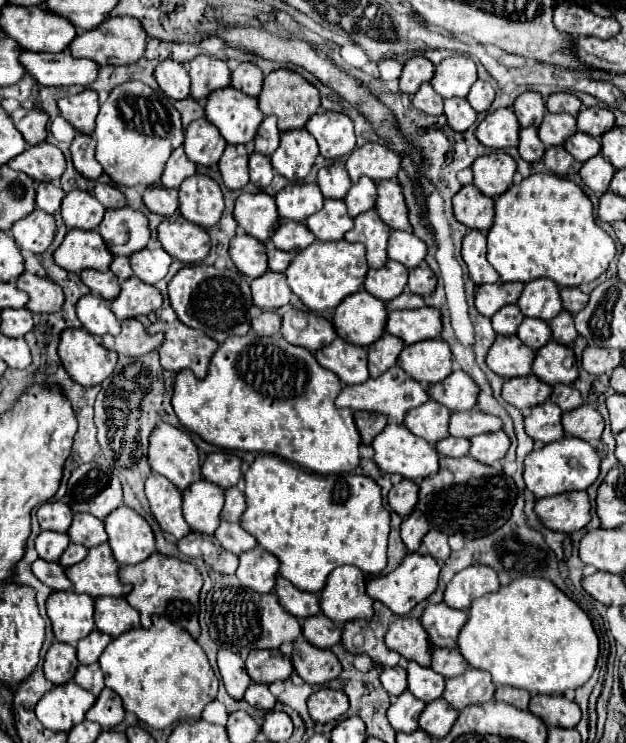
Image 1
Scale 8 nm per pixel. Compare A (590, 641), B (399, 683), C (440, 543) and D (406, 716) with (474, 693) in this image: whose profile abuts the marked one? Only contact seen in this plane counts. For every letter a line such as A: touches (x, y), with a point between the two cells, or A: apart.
A: touches (486, 671)
B: apart
C: apart
D: apart

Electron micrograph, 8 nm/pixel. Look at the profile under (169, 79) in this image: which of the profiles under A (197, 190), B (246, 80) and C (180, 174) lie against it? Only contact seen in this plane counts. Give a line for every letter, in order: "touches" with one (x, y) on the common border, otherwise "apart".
A: apart
B: apart
C: apart

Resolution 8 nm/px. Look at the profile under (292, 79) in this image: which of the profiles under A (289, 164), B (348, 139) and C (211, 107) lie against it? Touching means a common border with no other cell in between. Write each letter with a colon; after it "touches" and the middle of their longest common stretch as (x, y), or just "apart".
A: touches (292, 129)
B: touches (310, 117)
C: touches (258, 107)

